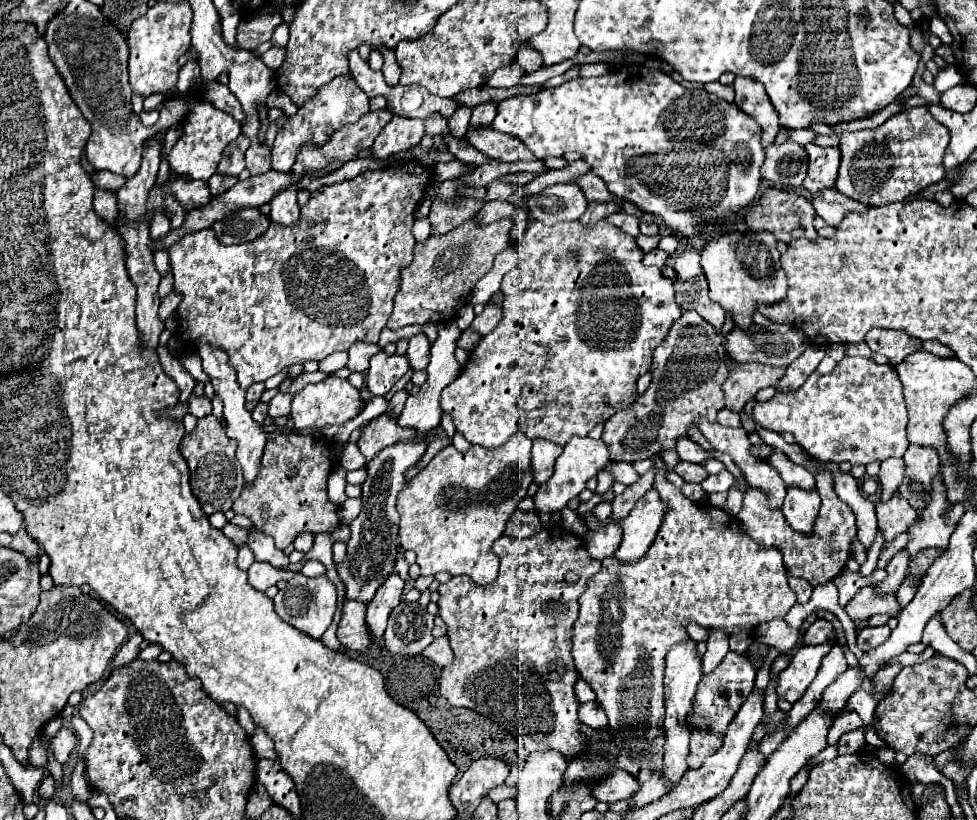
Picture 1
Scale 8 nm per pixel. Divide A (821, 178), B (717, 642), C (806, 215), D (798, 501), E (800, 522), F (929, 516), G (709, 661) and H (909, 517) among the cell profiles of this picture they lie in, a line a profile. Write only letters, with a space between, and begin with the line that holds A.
A
B G
C
D E
F
H

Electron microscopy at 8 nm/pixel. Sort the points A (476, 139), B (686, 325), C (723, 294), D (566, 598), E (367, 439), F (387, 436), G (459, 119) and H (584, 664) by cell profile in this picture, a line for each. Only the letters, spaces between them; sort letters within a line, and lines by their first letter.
A
B
C
D
E F
G
H

